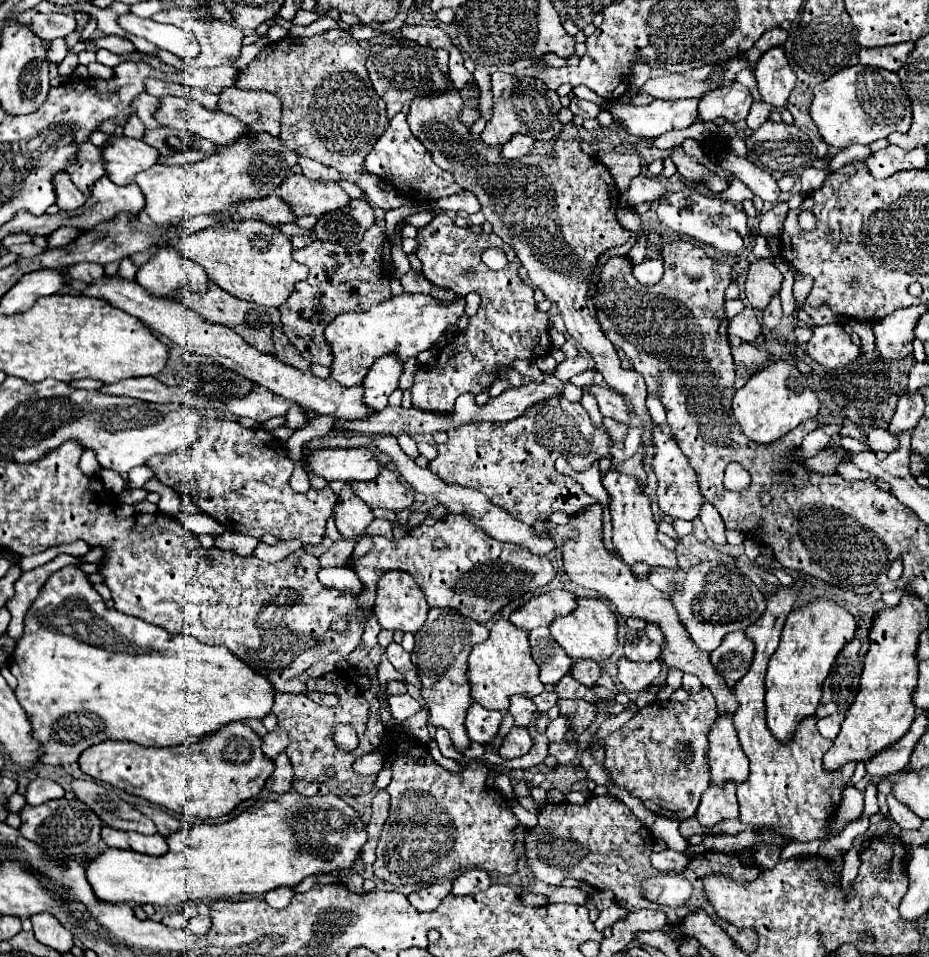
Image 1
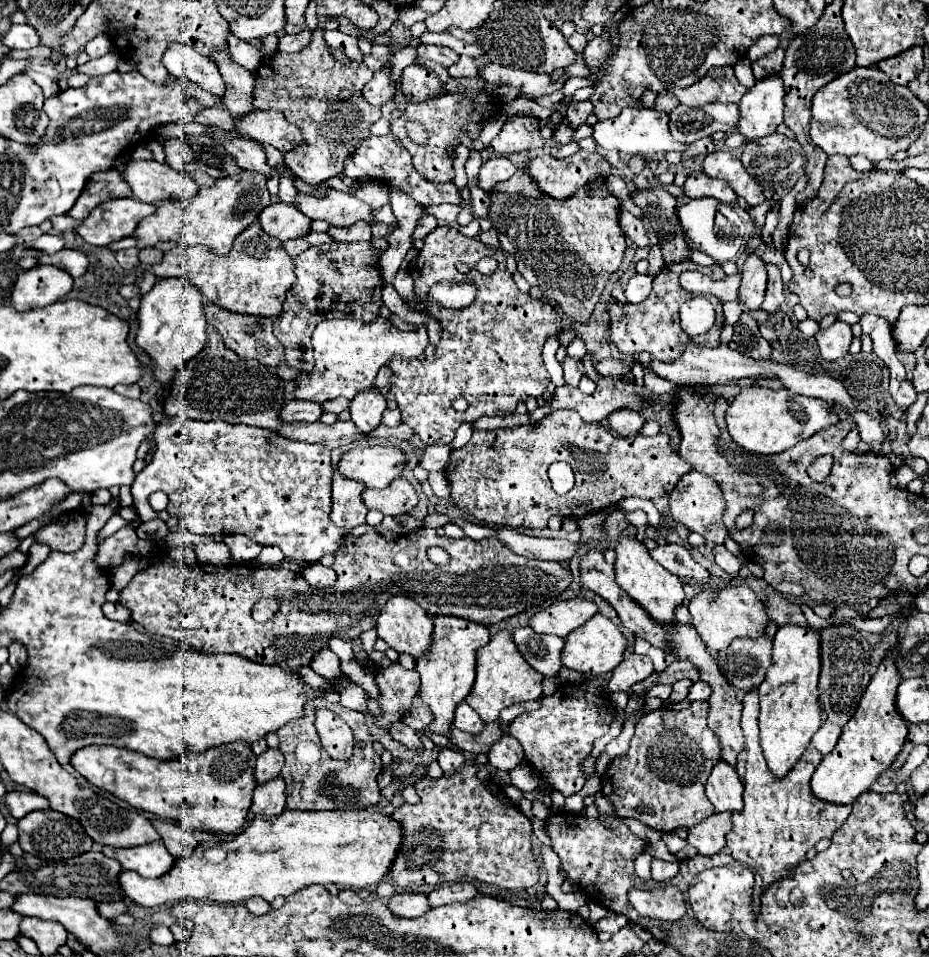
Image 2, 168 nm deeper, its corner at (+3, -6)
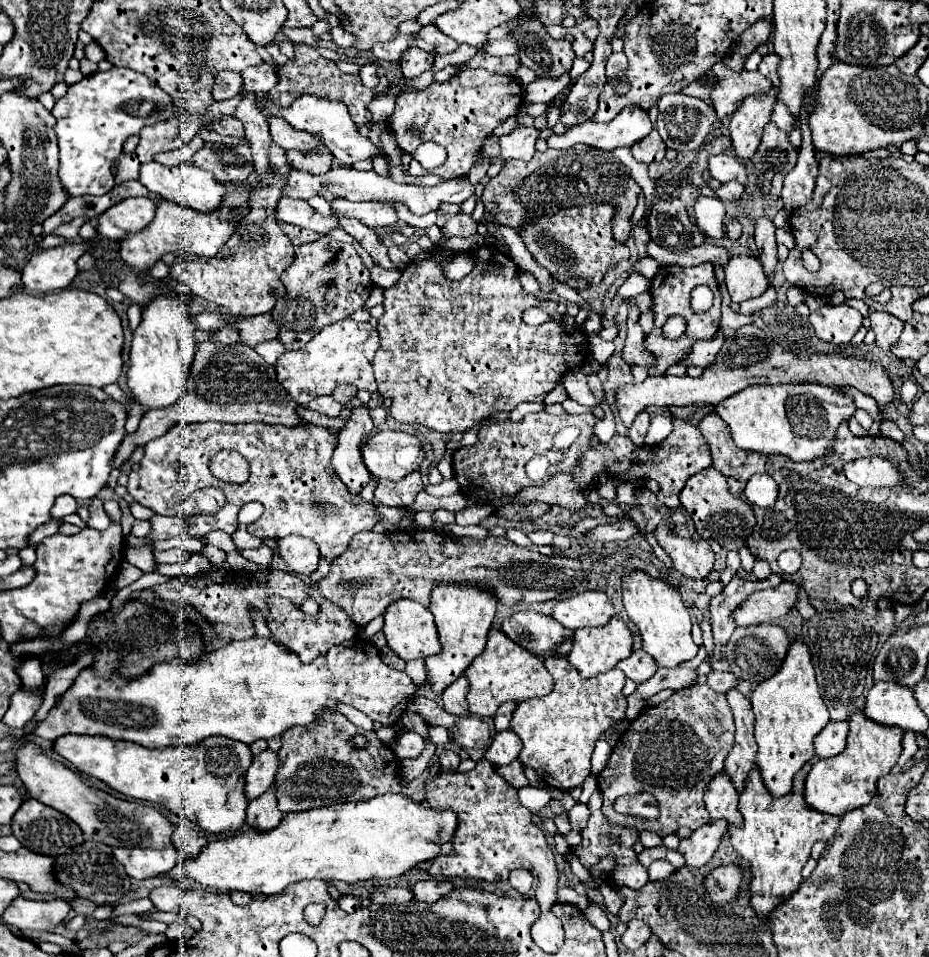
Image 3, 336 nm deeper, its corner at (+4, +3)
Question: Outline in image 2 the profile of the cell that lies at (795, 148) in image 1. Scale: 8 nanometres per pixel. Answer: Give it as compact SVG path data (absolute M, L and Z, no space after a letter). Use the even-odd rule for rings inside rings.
M770 134L760 138L760 142L752 142L752 146L744 146L742 152L742 164L746 172L764 188L770 190L780 190L786 188L790 190L802 176L804 176L804 156L802 156L802 146L796 140L786 138L784 134Z

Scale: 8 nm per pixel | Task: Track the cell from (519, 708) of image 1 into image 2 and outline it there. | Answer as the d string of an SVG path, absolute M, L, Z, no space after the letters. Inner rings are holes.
M586 678L580 684L564 684L552 696L544 696L538 710L524 712L510 724L510 734L522 744L526 762L562 796L572 796L582 790L586 782L582 762L590 756L594 742L608 732L614 720L614 706L604 692L606 682L608 680L602 678Z

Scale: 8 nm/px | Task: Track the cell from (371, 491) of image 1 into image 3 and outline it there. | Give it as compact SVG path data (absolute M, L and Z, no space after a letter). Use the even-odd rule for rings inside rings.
M409 473L401 481L385 481L381 479L375 487L375 499L389 507L403 507L415 501L415 495L423 489L421 473Z

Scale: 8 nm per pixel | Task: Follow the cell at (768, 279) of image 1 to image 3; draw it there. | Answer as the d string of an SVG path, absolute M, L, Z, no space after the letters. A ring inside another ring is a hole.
M733 255L725 267L725 285L733 301L741 303L759 297L769 287L761 261L751 255Z

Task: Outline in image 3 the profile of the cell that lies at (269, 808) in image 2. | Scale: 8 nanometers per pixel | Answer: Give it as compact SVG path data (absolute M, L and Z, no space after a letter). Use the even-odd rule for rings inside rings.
M271 785L267 793L253 799L247 807L247 823L261 831L269 831L277 827L281 819L283 819L283 813L279 813L279 807L275 801L275 785Z

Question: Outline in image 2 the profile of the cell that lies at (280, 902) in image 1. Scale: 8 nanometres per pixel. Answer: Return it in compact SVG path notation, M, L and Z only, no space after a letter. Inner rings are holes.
M248 898L248 900L244 902L244 906L248 908L248 912L252 912L252 914L256 914L256 916L262 916L262 914L266 914L266 912L270 910L268 902L264 902L264 900L260 900L260 898Z

